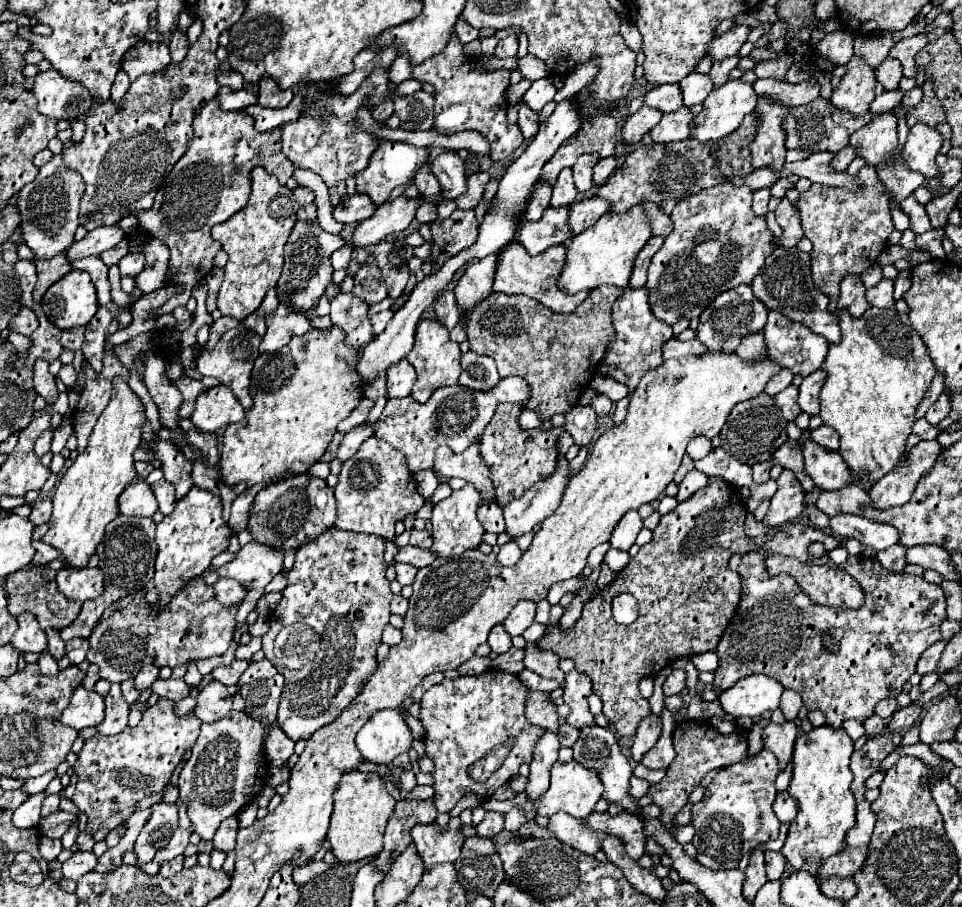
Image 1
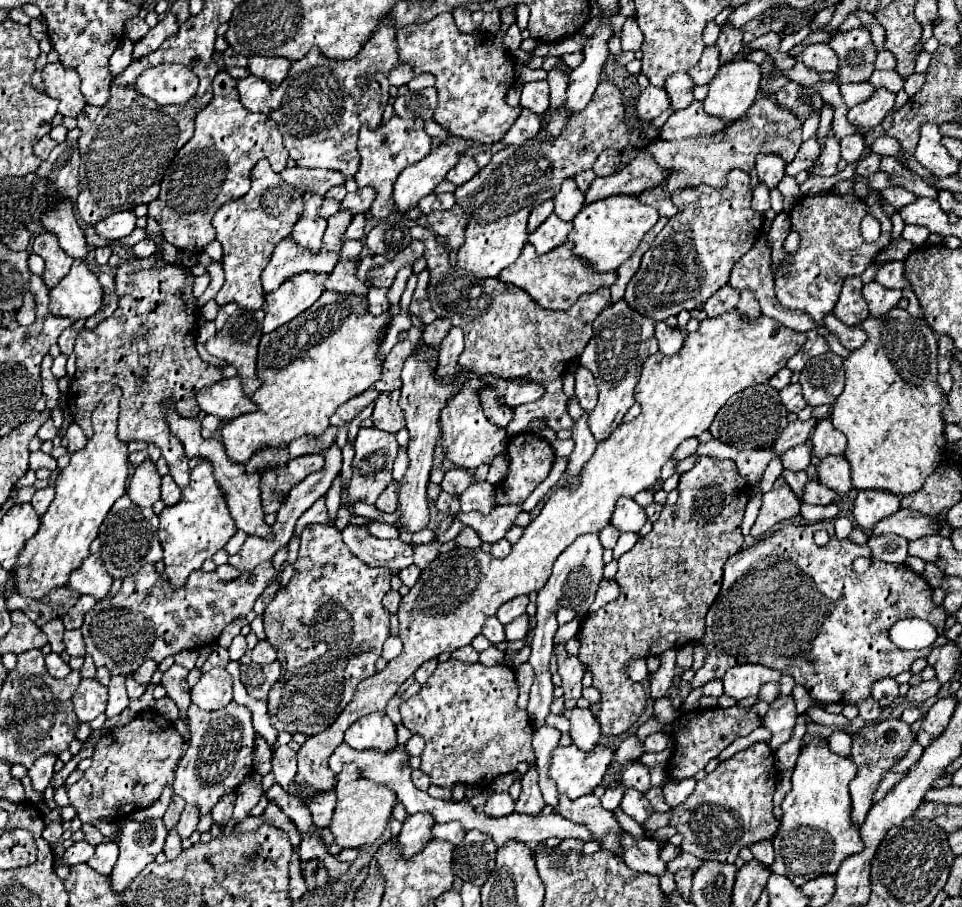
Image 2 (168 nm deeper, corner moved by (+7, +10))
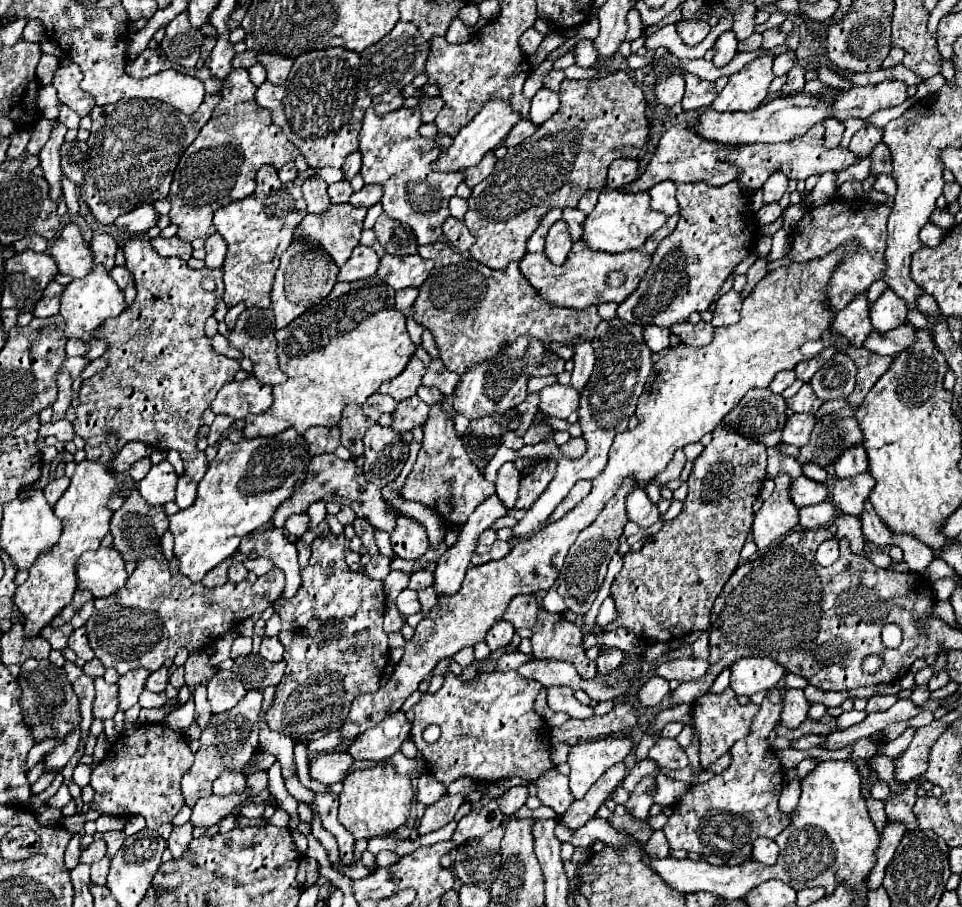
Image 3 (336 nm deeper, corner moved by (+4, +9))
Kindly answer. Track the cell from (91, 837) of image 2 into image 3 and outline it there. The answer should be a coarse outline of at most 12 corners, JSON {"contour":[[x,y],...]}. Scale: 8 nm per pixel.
{"contour":[[108,831],[102,839],[108,843],[108,857],[124,843],[122,831]]}

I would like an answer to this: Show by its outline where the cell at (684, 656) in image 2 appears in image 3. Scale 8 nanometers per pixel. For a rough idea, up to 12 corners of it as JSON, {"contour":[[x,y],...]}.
{"contour":[[708,633],[692,643],[692,655],[698,659],[710,657]]}

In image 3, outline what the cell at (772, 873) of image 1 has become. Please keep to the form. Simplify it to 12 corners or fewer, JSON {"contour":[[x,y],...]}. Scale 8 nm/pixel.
{"contour":[[772,839],[754,841],[754,861],[774,865],[778,845]]}

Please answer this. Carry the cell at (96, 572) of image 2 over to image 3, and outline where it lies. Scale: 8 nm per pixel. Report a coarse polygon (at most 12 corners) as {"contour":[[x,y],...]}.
{"contour":[[114,547],[78,559],[78,589],[108,597],[126,583]]}

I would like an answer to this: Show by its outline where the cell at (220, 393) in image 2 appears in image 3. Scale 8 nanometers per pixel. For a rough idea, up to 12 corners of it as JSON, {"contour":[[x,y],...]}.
{"contour":[[254,375],[226,383],[212,411],[244,419],[272,405],[272,387]]}

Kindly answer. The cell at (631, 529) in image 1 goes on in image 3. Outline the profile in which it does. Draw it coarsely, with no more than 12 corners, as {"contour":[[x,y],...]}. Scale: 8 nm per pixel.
{"contour":[[636,487],[626,509],[630,521],[650,527],[660,519],[658,505]]}

